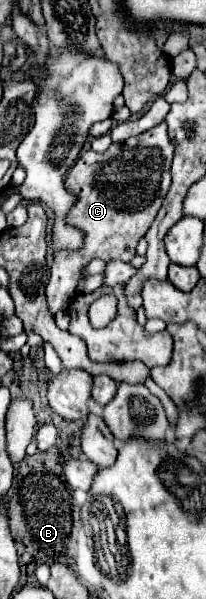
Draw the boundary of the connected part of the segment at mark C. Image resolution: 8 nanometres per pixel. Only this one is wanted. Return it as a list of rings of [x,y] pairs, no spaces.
[[[160,122],[158,126],[132,136],[122,144],[112,144],[102,154],[94,150],[86,150],[80,154],[78,162],[66,176],[66,190],[76,198],[68,214],[68,222],[84,230],[86,240],[84,246],[76,252],[54,254],[50,280],[46,284],[46,302],[52,316],[68,308],[68,304],[76,296],[80,272],[90,260],[102,258],[106,262],[130,262],[134,258],[138,240],[154,222],[168,192],[172,158],[174,144],[168,138],[166,122]]]

